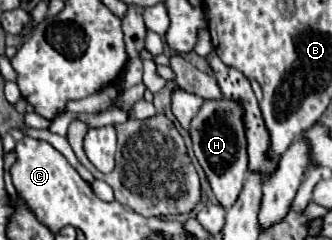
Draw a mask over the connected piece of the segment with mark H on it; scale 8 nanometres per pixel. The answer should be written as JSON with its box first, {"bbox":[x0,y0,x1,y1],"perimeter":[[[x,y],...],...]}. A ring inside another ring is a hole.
{"bbox":[192,99,248,209],"perimeter":[[[228,99],[220,101],[204,101],[204,107],[200,107],[200,115],[192,121],[192,143],[194,153],[198,157],[198,163],[202,165],[208,183],[214,191],[214,197],[224,209],[230,209],[242,187],[248,173],[248,155],[246,155],[246,139],[244,139],[244,125],[242,125],[242,113],[240,103],[232,103]]]}

